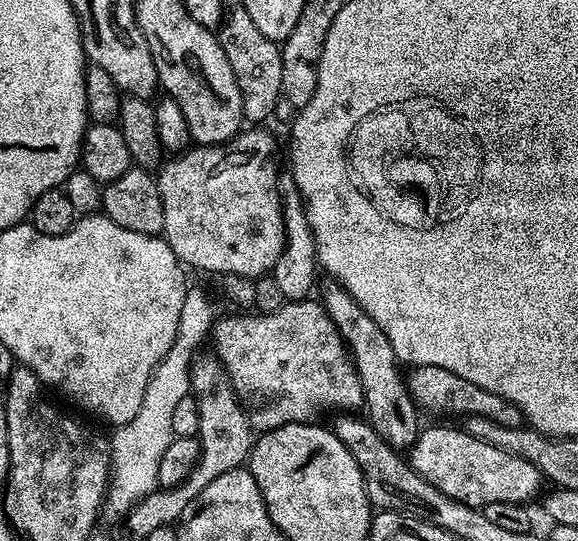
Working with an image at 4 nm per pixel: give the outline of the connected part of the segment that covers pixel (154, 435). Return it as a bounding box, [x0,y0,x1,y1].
[103,286,215,517]

